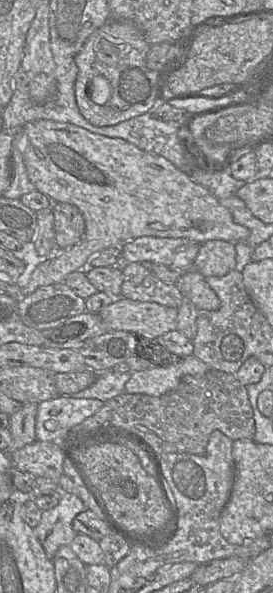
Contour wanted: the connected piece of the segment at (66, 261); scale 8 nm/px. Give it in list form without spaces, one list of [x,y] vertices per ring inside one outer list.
[[[40,119],[28,122],[19,129],[18,149],[36,189],[52,202],[76,206],[85,221],[85,233],[80,242],[68,249],[57,250],[34,267],[29,282],[22,288],[24,296],[41,286],[63,283],[69,273],[88,267],[90,259],[100,251],[109,247],[122,249],[125,243],[142,236],[187,238],[200,244],[223,240],[235,245],[247,242],[250,235],[250,230],[237,224],[230,210],[207,188],[195,183],[165,157],[141,150],[122,138],[96,134],[68,122]]]

